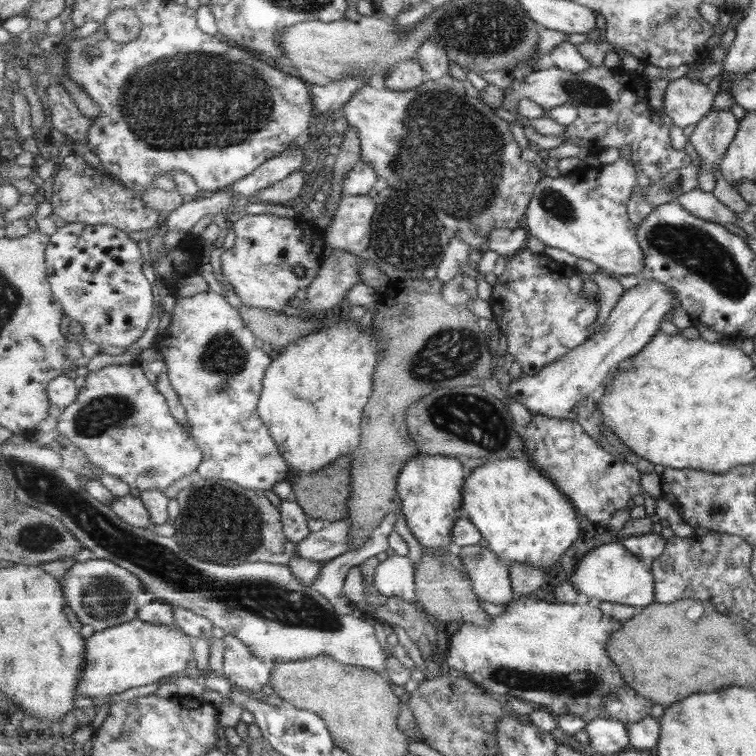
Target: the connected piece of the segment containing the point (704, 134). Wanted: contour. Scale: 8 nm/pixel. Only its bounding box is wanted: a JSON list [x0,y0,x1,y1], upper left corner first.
[689,110,737,192]

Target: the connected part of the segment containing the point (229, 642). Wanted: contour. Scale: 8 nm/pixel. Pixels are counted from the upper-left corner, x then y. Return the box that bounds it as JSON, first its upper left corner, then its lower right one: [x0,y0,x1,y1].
[221,634,271,692]

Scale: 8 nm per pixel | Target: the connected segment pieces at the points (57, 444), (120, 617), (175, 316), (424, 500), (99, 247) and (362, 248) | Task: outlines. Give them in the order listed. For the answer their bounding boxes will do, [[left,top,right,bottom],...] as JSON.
[[44,433,104,479],[61,557,143,631],[158,290,291,492],[398,454,465,554],[46,221,161,349],[325,195,377,254]]

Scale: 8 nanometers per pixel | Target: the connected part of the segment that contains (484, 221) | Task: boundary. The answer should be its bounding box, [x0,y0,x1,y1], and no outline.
[341,80,541,250]

